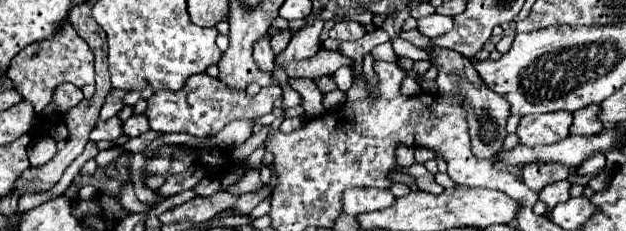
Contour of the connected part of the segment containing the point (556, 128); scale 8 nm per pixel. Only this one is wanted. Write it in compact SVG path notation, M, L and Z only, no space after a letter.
M556 111L544 115L526 115L520 119L516 135L520 137L522 145L536 147L536 145L552 145L560 139L566 139L572 125L570 111Z

